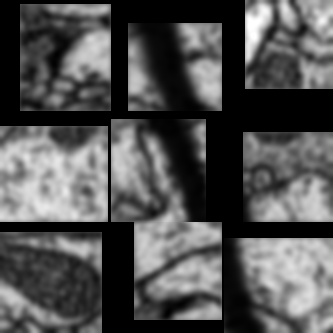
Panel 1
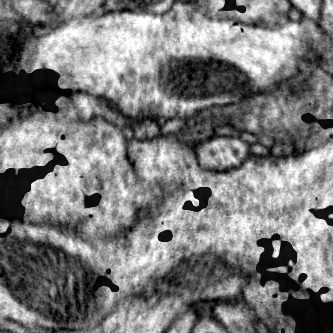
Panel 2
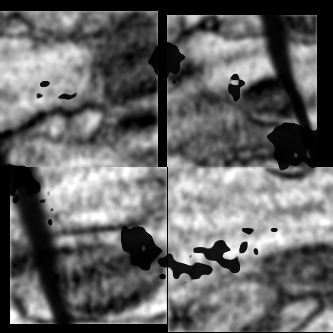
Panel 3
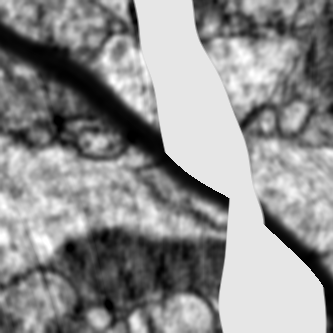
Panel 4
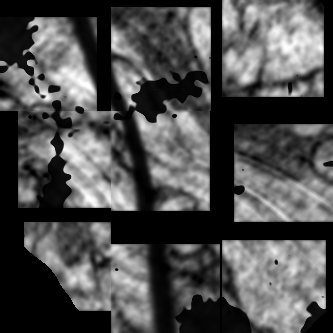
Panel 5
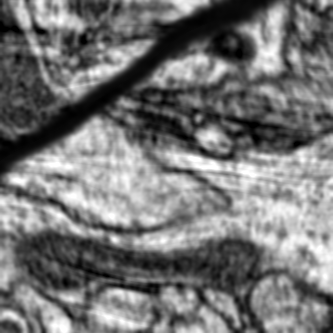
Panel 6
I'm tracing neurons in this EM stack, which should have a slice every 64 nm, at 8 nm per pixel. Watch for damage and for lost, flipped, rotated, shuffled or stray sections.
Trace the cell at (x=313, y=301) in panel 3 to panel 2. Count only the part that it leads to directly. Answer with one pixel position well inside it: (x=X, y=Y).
(x=239, y=319)

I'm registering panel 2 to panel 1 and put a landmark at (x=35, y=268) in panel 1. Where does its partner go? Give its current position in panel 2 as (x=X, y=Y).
(x=21, y=263)

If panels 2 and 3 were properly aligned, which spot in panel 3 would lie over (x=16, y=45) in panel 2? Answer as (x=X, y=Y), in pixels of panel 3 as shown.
(x=126, y=54)

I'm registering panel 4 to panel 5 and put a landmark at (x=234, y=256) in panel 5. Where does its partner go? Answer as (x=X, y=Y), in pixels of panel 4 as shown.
(x=34, y=160)

